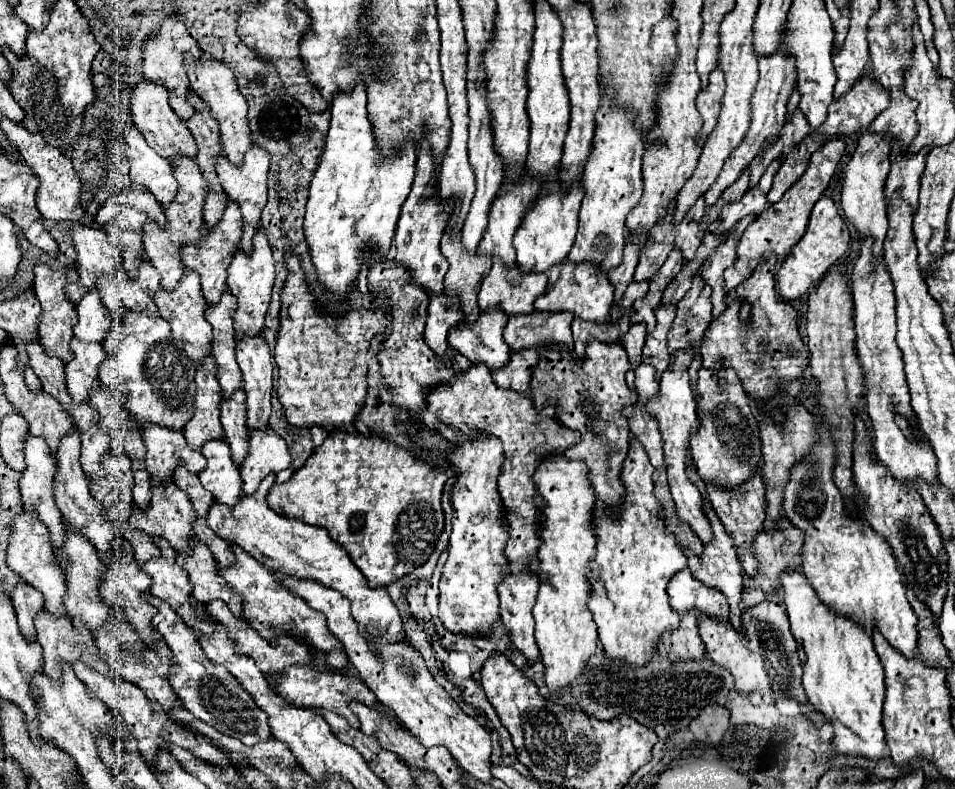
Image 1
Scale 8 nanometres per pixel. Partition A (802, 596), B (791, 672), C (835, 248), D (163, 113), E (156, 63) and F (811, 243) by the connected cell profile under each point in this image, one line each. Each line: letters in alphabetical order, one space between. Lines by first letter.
A
B
C F
D
E

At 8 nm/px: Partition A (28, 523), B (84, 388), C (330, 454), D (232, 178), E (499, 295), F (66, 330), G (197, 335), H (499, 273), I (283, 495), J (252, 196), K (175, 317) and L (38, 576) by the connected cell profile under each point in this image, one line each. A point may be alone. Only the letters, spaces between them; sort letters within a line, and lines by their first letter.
A L
B
C I
D J
E H
F
G K

